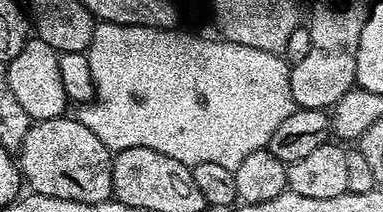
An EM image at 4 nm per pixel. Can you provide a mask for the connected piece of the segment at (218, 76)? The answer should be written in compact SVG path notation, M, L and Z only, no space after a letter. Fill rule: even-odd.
M100 23L85 53L98 102L82 105L77 119L115 152L145 146L157 150L157 154L169 154L169 158L177 158L177 162L188 166L217 162L217 166L233 170L249 154L266 148L277 126L295 111L288 61L282 55L234 44L224 38L206 40L203 36L186 36L175 31L148 28L145 24Z

